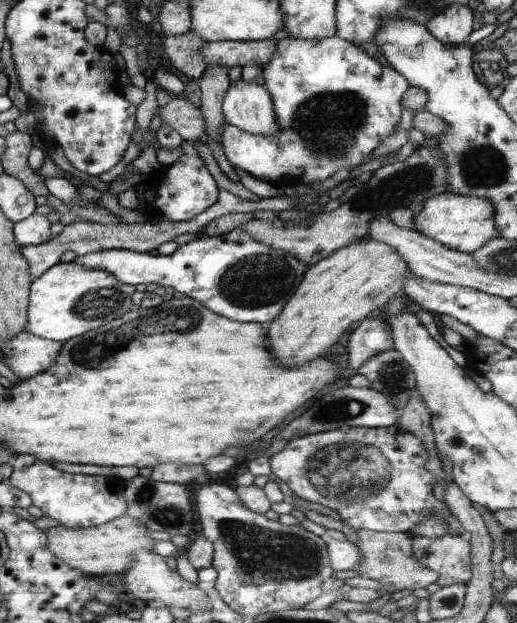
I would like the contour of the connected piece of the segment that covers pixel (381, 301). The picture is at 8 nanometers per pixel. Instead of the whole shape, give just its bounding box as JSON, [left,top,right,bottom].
[265,238,410,367]

